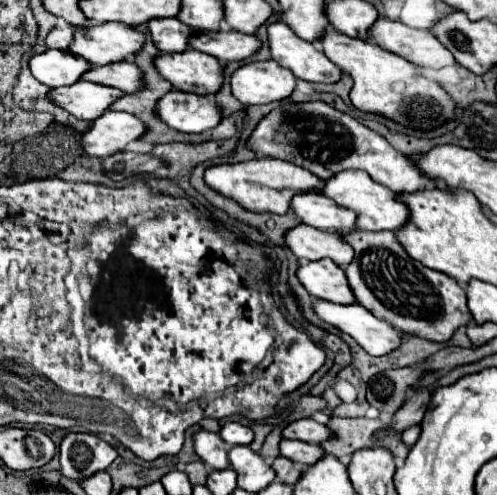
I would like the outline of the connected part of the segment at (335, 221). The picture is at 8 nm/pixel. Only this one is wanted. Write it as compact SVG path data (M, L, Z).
M300 192L292 198L290 210L308 226L330 230L330 232L350 232L354 230L356 214L344 210L332 198L326 198L318 192Z

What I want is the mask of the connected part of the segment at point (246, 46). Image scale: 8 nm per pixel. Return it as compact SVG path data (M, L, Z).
M216 30L216 32L200 32L192 34L190 48L206 52L220 62L232 62L232 60L244 60L250 54L254 54L260 48L260 42L256 36L236 32L236 30Z

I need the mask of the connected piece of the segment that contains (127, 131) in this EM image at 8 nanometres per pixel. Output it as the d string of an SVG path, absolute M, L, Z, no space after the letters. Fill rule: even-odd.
M104 110L102 116L90 122L90 128L82 132L80 142L88 156L102 158L124 150L128 142L136 140L144 132L146 126L132 114Z

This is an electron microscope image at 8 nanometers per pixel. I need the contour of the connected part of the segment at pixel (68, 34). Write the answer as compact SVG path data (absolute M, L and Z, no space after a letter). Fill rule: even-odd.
M54 28L50 30L50 34L46 36L46 46L48 48L58 48L58 50L66 50L68 44L70 44L70 38L72 38L72 28Z

